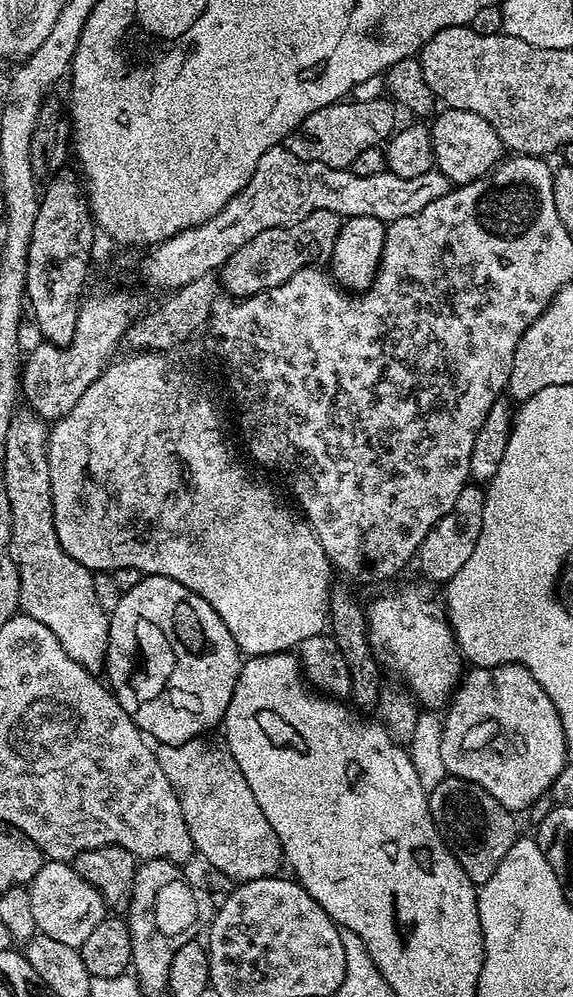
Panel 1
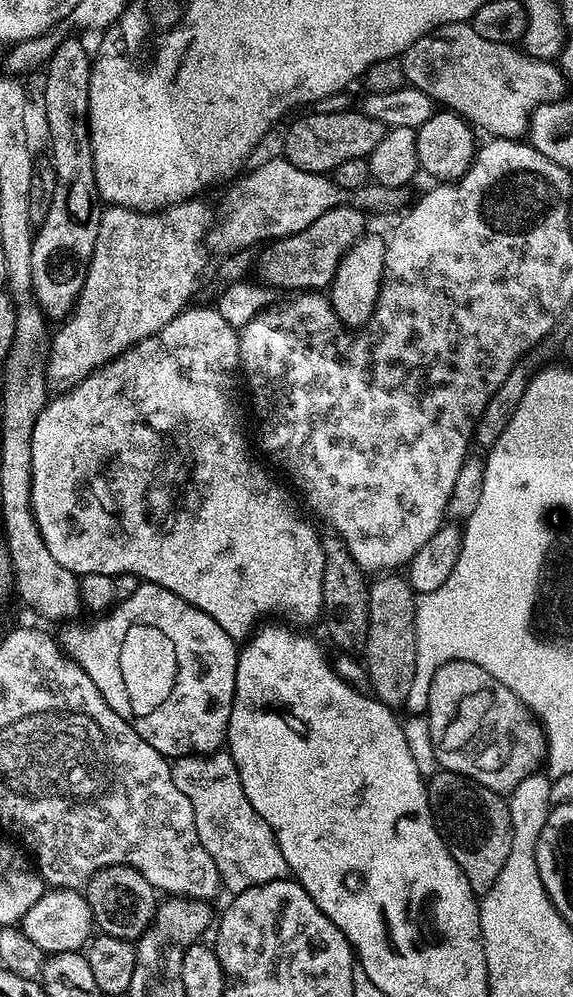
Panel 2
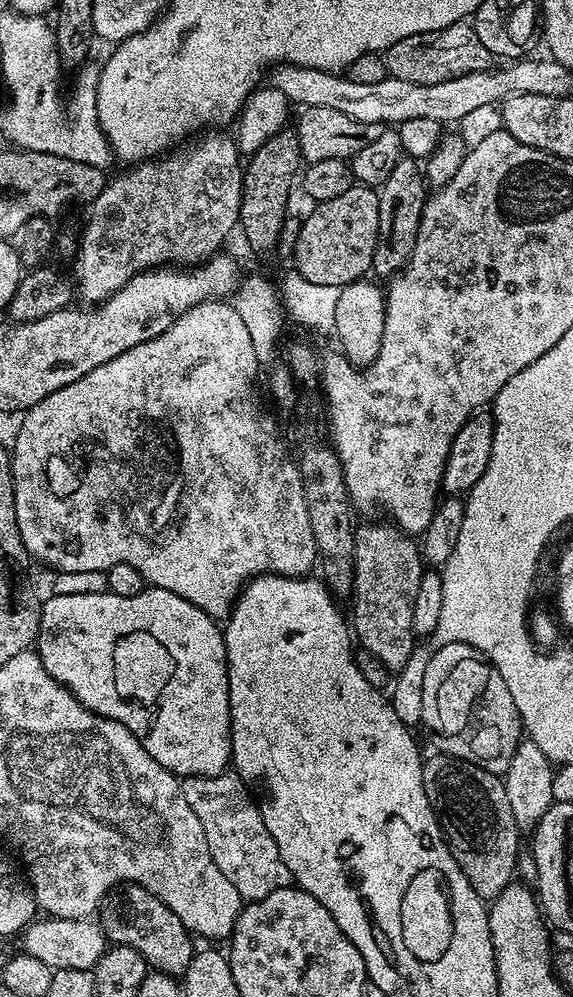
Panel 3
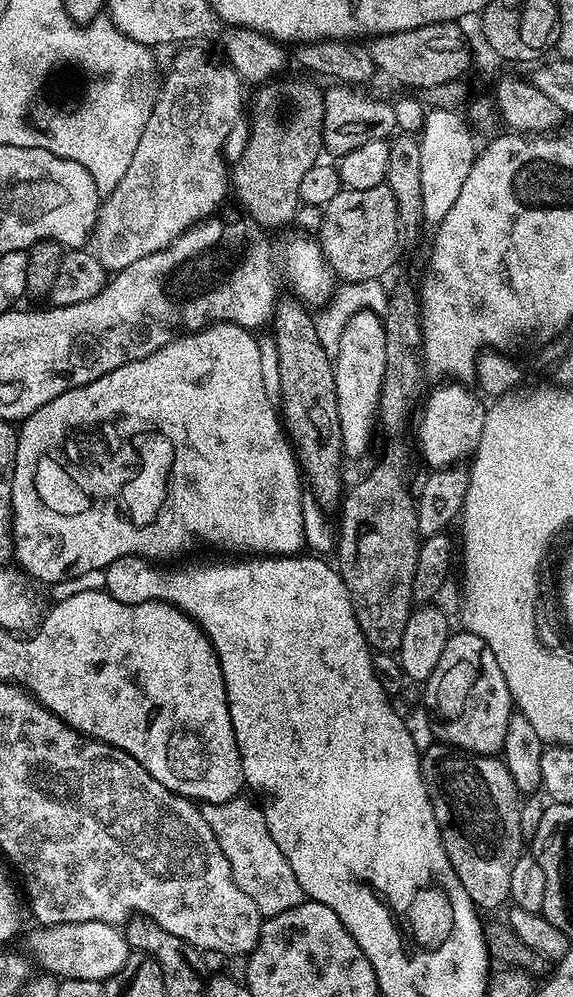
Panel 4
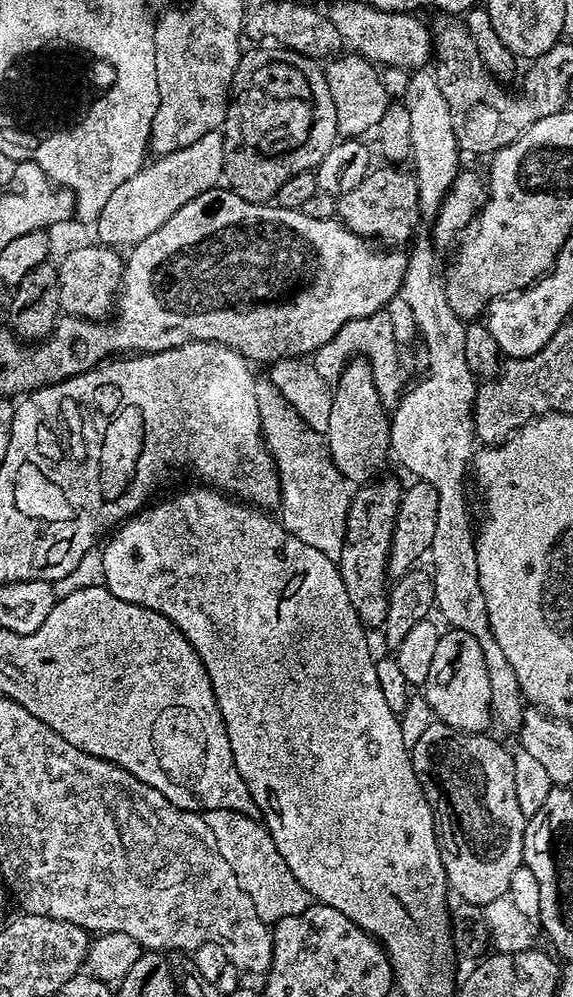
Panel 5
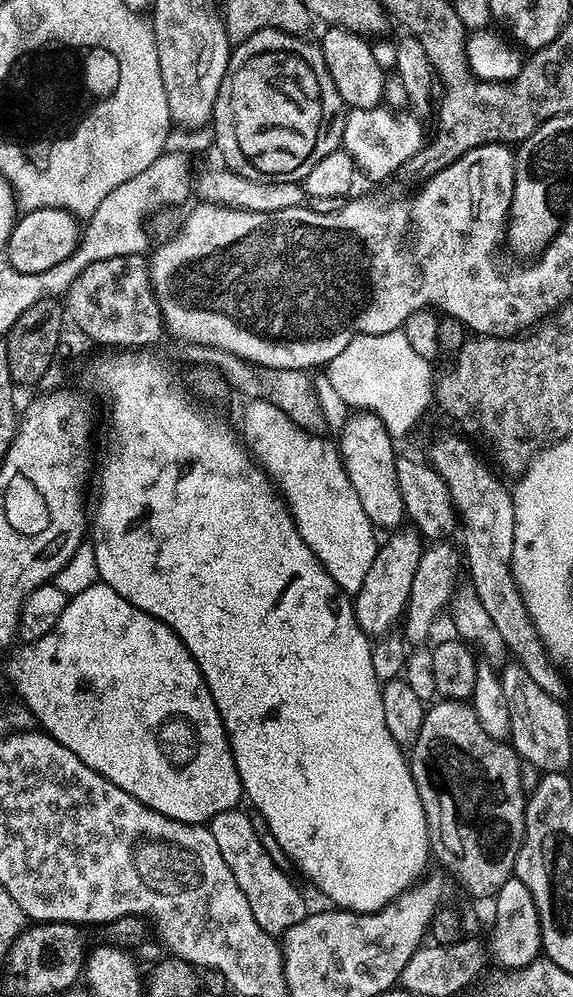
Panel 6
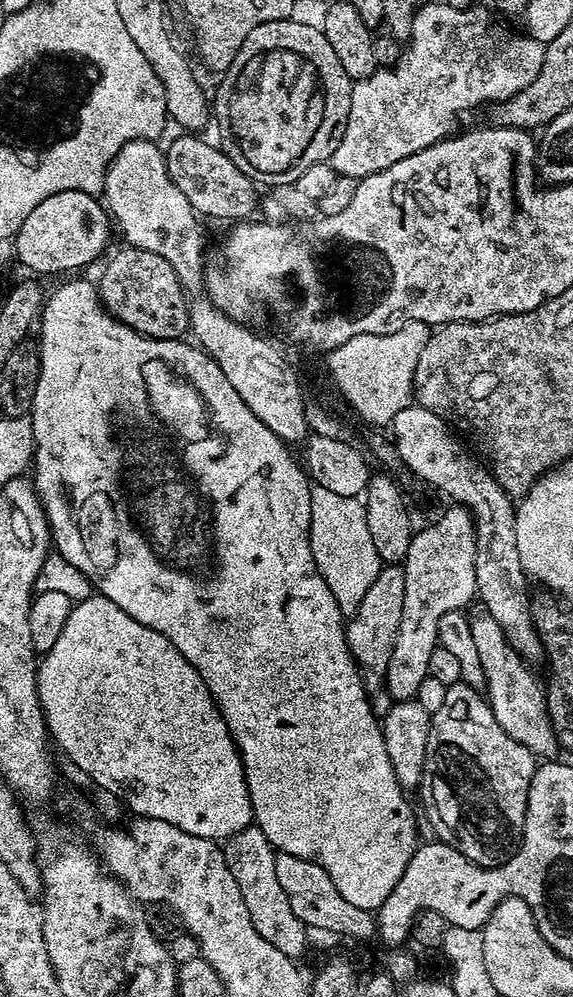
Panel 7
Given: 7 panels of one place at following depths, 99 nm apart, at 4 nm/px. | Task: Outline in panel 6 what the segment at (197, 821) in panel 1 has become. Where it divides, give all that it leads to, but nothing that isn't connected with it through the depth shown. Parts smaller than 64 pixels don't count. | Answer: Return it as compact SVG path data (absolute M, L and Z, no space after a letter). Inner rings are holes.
M234 807L220 814L214 814L214 818L210 821L214 842L218 842L218 850L222 850L222 858L226 858L226 866L230 866L230 874L234 874L234 882L242 886L242 894L246 894L246 902L250 902L250 910L254 910L254 919L258 921L258 926L262 926L262 930L266 930L271 936L279 937L286 930L290 930L290 926L307 918L310 907L308 908L307 902L304 901L303 894L296 889L295 882L287 876L289 873L275 865L274 860L266 854L265 847L254 834L249 813L240 811L239 807Z

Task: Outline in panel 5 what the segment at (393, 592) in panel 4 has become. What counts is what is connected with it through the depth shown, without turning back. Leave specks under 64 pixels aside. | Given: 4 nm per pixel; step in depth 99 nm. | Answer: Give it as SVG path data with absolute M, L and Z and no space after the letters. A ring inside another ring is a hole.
M383 480L371 481L353 493L348 508L347 534L338 557L340 577L351 605L370 630L383 627L388 614L388 556L404 493L396 481Z

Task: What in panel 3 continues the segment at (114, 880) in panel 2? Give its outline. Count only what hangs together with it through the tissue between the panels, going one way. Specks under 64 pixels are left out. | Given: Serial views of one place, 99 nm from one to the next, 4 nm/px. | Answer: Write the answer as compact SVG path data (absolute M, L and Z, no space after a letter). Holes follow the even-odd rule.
M125 884L109 892L99 909L98 923L102 927L104 935L113 945L133 948L135 952L144 956L144 959L155 971L162 972L166 976L183 977L192 962L194 955L193 933L189 932L187 926L181 922L178 914L174 914L174 910L170 910L158 897L150 894L150 890L146 890L142 886Z

